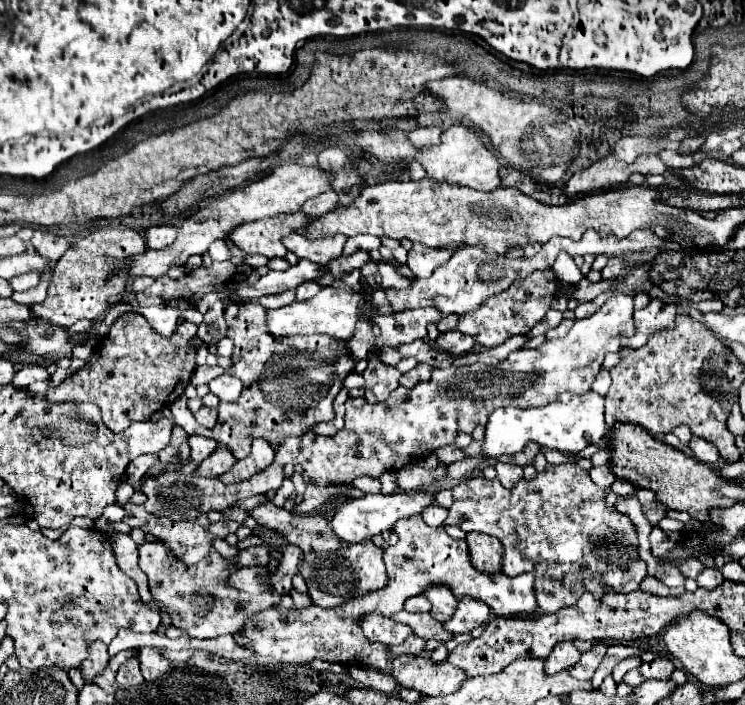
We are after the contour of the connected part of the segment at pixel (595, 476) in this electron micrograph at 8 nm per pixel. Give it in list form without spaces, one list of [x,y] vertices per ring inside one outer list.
[[[605,464],[605,466],[593,466],[589,470],[591,474],[591,480],[599,486],[599,488],[609,488],[613,482],[615,482],[615,474],[611,472],[611,468]]]

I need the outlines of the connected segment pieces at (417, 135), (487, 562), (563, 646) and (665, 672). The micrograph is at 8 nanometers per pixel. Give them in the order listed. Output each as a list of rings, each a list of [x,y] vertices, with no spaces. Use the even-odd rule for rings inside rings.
[[[429,126],[429,128],[417,128],[413,132],[407,134],[411,144],[417,146],[417,148],[429,148],[433,144],[439,142],[439,136],[441,136],[441,130],[437,126]]]
[[[469,532],[467,534],[467,544],[469,544],[469,556],[471,564],[479,572],[499,572],[501,570],[501,554],[503,546],[497,538],[481,534],[481,532]]]
[[[559,642],[545,660],[545,672],[557,674],[561,670],[567,670],[579,662],[579,656],[581,654],[573,642]]]
[[[657,656],[653,662],[643,662],[641,668],[639,668],[639,672],[645,678],[657,678],[657,680],[671,678],[673,670],[675,670],[675,664],[667,656]]]

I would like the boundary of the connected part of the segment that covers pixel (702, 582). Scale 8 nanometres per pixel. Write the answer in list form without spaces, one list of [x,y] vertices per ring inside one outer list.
[[[705,568],[699,576],[697,576],[697,584],[703,588],[717,588],[717,584],[721,584],[723,574],[717,568]]]

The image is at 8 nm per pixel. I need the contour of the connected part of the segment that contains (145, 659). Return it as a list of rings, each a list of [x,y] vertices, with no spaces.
[[[143,648],[139,654],[141,674],[145,680],[155,680],[171,668],[171,662],[163,656],[159,648]]]

